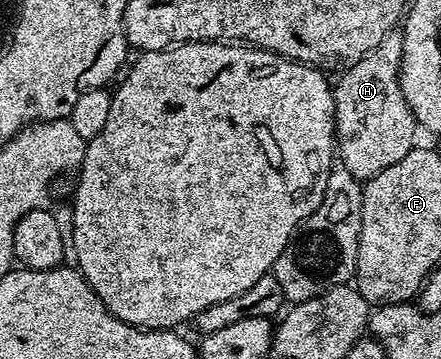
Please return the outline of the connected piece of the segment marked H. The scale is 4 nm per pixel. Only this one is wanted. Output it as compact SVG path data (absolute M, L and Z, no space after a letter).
M395 31L384 35L360 63L345 70L333 86L334 131L336 153L340 163L352 175L365 183L384 167L400 163L410 149L415 148L416 122L398 82L398 67L402 64L402 35Z

